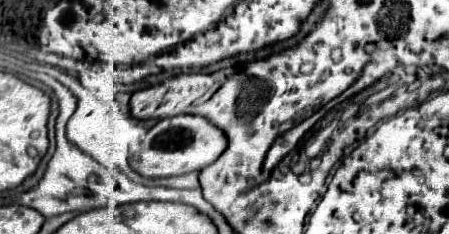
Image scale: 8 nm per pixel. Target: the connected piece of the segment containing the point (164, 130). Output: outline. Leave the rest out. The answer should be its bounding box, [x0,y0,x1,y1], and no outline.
[131,115,227,177]

